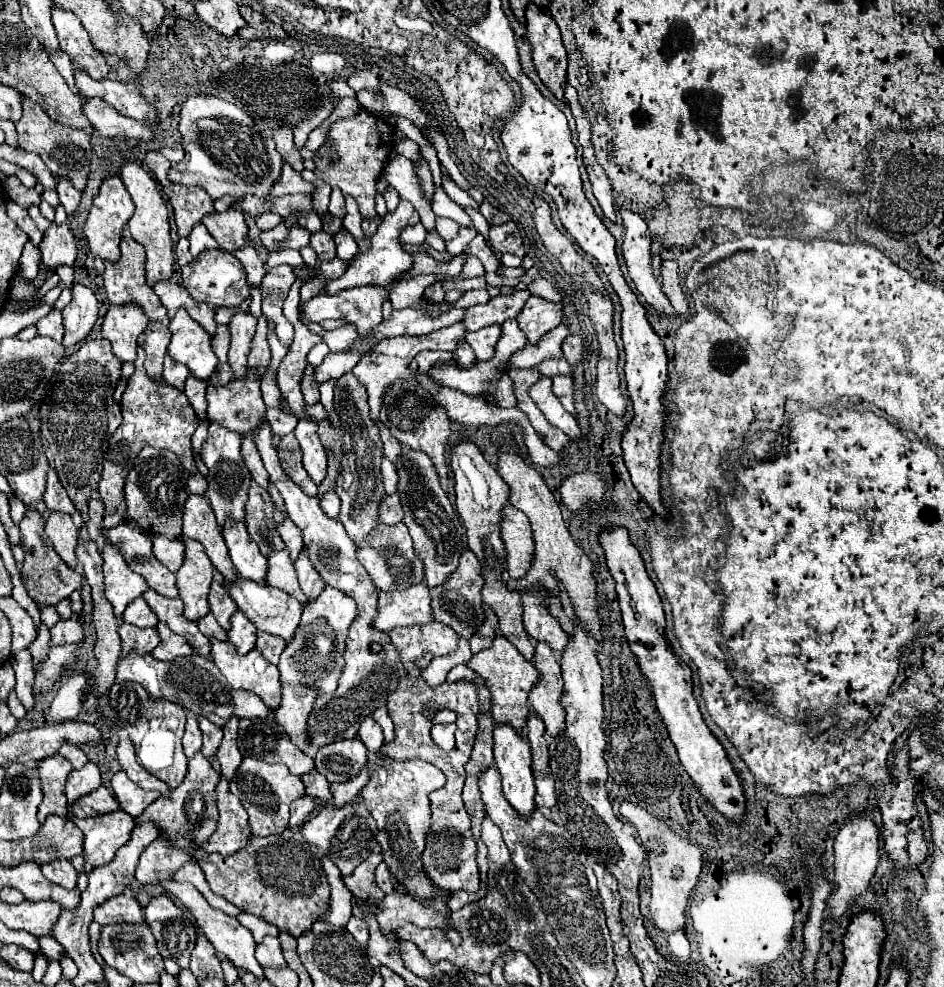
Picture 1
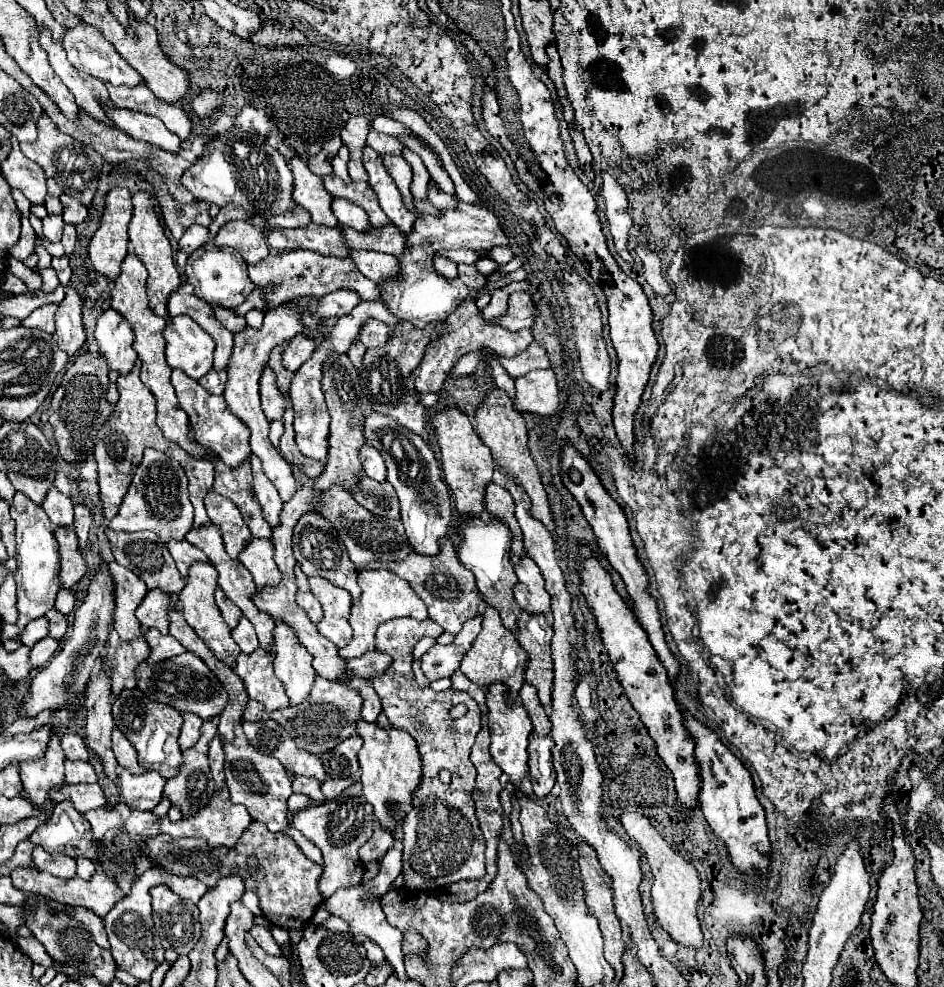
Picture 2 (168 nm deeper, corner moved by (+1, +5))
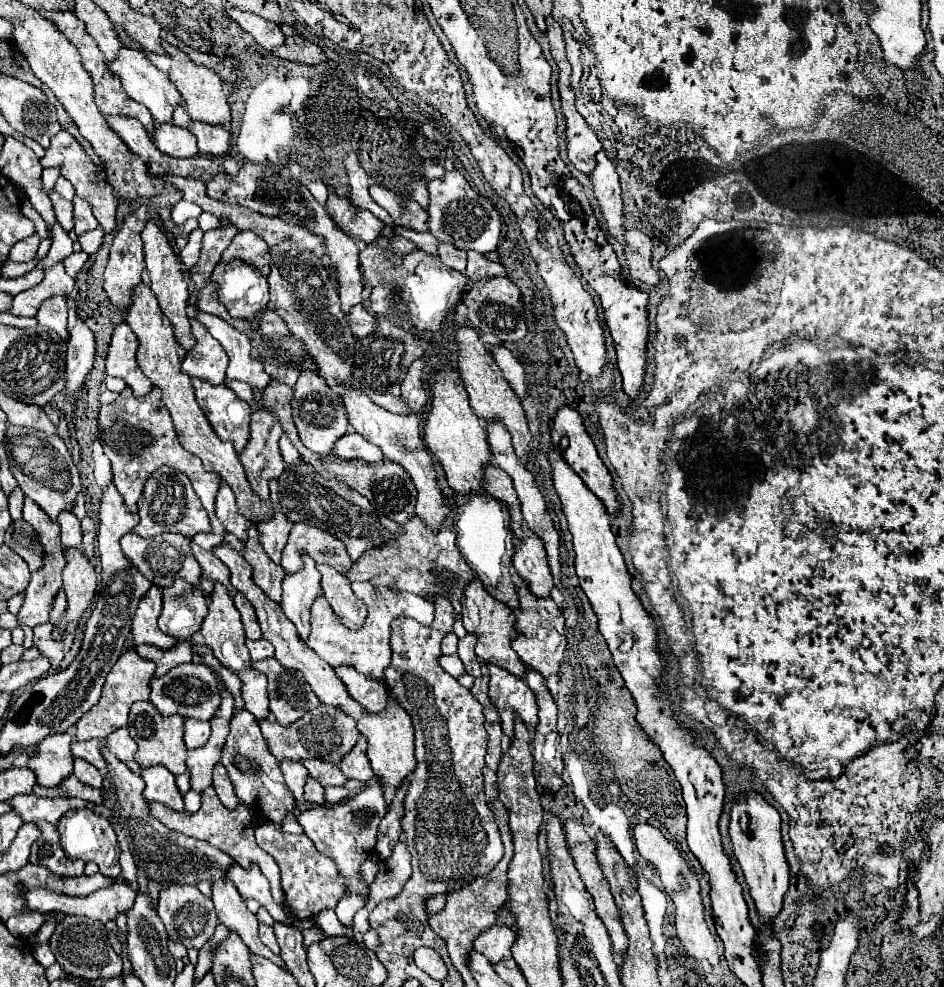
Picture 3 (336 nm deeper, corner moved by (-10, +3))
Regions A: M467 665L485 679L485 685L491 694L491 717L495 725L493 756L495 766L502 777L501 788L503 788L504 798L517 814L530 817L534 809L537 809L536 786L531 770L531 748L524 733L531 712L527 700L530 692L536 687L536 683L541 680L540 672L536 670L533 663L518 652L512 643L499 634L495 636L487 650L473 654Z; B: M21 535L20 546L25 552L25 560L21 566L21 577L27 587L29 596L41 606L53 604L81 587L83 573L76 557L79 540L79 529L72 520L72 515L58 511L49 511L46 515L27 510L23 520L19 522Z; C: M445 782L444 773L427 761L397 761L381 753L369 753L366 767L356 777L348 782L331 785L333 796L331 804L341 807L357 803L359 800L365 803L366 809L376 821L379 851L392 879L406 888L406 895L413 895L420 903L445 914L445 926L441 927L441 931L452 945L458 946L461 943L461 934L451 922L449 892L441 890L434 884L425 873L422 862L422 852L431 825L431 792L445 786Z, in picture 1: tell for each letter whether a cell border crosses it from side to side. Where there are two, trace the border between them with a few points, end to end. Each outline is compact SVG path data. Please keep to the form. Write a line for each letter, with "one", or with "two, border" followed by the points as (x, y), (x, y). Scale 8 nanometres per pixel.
A: two, border (495, 725), (509, 724), (523, 735)
B: two, border (46, 515), (44, 517), (43, 531), (48, 542), (68, 566), (77, 570)
C: two, border (367, 764), (370, 775), (367, 782), (361, 788), (360, 799)

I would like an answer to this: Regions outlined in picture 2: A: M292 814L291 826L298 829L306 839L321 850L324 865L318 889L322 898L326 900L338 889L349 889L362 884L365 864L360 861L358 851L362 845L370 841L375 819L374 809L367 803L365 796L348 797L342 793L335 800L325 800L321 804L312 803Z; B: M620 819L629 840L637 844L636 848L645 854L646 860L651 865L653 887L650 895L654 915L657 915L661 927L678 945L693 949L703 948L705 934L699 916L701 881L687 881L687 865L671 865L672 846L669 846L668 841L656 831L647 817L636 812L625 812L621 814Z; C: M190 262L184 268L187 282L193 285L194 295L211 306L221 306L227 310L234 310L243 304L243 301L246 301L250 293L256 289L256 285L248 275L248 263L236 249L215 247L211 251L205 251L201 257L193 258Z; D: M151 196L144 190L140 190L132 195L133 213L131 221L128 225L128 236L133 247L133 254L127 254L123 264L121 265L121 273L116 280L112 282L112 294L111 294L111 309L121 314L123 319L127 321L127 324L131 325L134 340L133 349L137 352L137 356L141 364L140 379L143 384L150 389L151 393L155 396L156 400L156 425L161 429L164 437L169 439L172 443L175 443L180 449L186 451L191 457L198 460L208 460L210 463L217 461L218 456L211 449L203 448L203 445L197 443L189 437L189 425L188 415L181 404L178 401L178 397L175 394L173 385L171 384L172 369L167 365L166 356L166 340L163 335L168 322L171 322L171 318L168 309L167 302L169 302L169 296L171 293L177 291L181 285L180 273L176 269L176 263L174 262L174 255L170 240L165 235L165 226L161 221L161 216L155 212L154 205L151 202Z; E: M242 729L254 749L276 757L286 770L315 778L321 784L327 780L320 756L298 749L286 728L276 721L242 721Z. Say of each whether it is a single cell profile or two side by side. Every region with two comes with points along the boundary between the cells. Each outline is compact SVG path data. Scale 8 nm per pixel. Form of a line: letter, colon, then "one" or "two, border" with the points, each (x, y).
A: one
B: one
C: one
D: two, border (133, 254), (142, 263), (147, 273), (145, 289), (148, 305), (167, 322)
E: one

